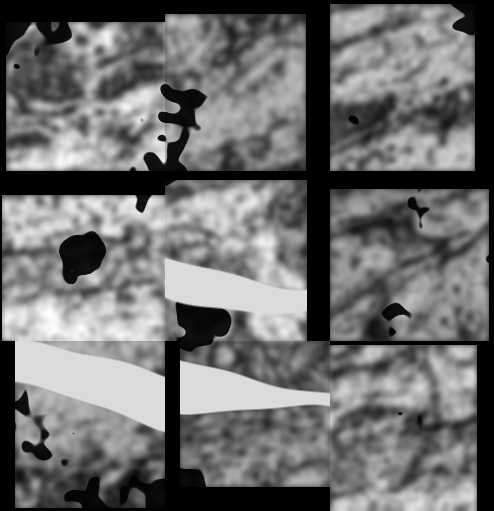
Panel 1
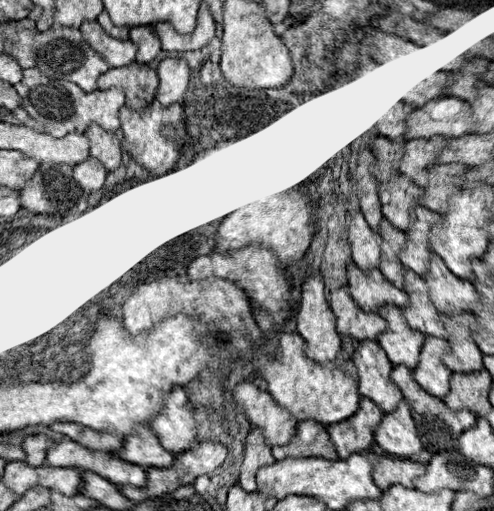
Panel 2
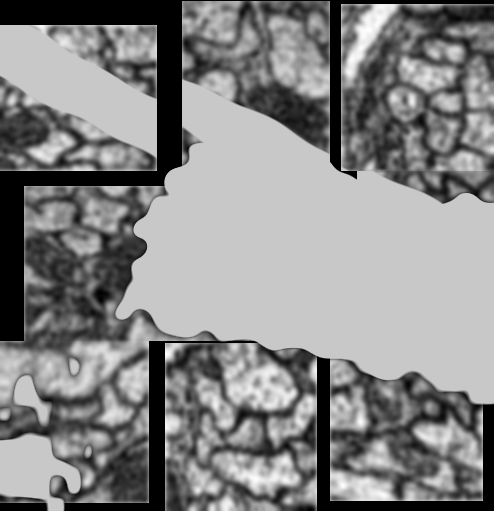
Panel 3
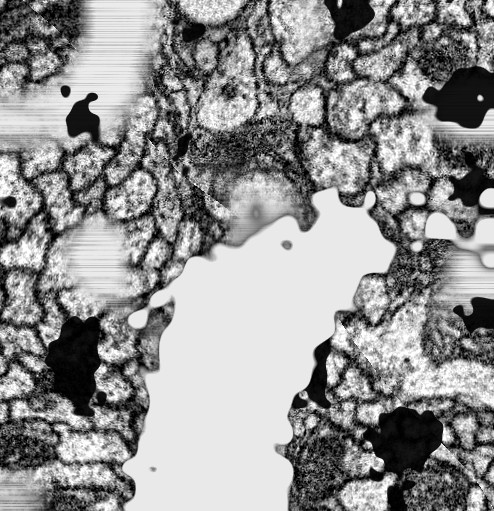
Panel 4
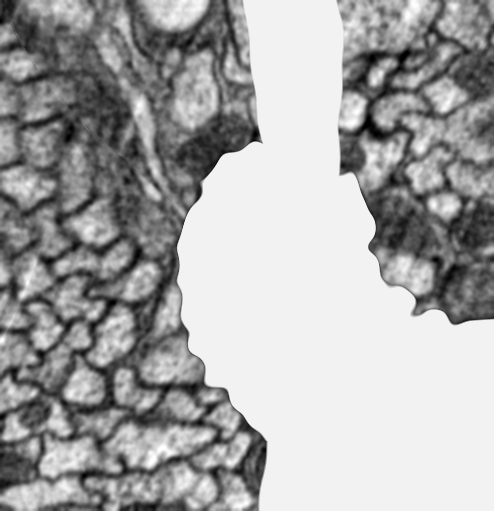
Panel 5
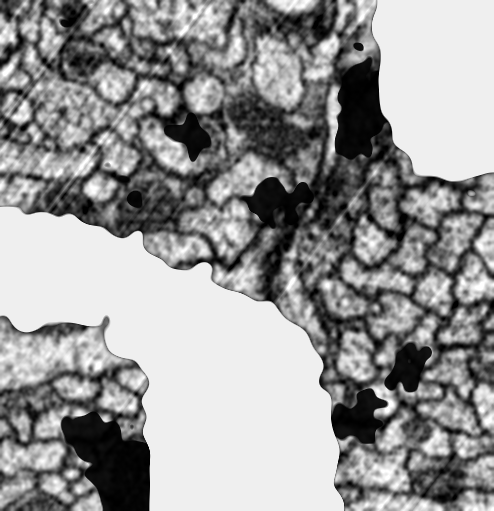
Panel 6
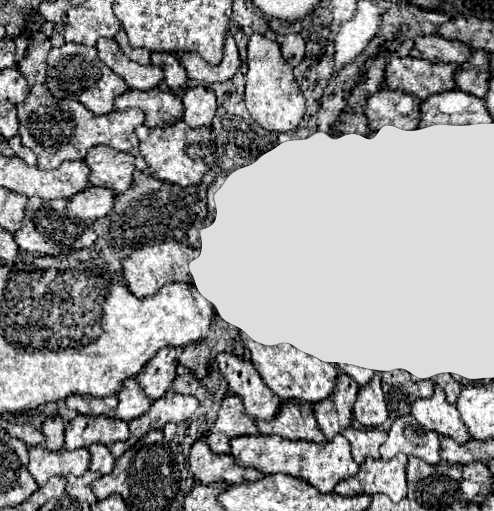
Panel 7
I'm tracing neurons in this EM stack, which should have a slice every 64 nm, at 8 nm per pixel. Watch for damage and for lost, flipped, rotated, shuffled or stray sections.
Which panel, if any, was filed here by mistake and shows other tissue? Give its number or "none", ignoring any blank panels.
1

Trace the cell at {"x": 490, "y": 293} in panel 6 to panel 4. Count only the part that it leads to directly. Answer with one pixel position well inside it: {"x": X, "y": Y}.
{"x": 29, "y": 250}

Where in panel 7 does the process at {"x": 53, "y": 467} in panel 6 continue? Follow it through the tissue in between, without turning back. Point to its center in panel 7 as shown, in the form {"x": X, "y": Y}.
{"x": 43, "y": 464}

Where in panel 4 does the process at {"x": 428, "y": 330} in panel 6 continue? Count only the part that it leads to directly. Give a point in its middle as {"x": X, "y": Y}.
{"x": 53, "y": 332}

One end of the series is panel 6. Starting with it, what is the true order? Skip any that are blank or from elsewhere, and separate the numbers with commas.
6, 5, 3, 7, 2, 4

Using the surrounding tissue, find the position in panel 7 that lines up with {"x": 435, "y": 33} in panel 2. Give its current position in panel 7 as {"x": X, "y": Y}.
{"x": 440, "y": 43}

